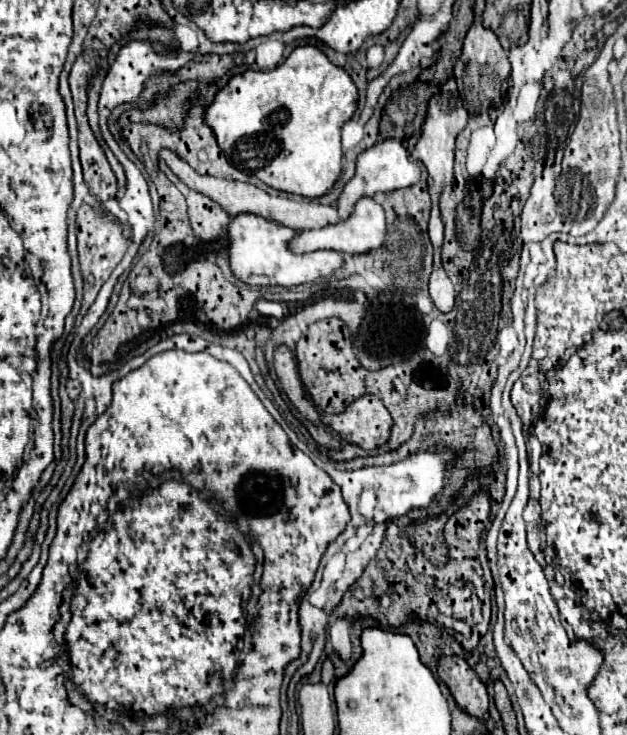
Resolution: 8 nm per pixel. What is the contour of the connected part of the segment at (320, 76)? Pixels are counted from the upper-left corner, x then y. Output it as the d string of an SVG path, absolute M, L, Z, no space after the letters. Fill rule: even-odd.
M299 46L273 70L247 70L233 76L207 108L205 122L213 128L219 148L227 158L231 158L229 162L237 170L257 176L271 188L315 198L329 192L341 174L341 128L347 120L351 120L355 110L357 86L349 74L331 64L315 46Z

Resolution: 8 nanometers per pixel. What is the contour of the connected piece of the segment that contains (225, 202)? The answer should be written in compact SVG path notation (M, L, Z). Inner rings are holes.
M161 150L161 158L167 162L167 166L177 174L177 178L181 182L185 182L191 190L197 190L205 196L209 196L211 200L215 200L229 216L237 216L237 214L257 214L263 216L267 220L275 220L283 226L291 226L295 230L311 230L311 228L323 228L329 224L337 224L341 222L339 212L335 206L321 206L321 204L311 204L311 202L295 202L283 196L271 196L265 190L253 186L253 184L245 184L245 182L237 182L237 180L225 180L225 178L215 178L215 176L203 176L199 172L195 172L185 160L181 160L175 152L171 150Z

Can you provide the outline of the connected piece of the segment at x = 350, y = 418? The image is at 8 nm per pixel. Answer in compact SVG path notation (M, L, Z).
M363 396L347 406L339 416L323 414L323 422L329 424L339 438L357 444L365 450L375 450L391 436L393 418L383 402L375 396Z

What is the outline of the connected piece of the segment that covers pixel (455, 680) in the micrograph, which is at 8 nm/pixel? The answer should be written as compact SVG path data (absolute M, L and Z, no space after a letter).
M441 656L437 664L441 680L449 686L457 704L475 718L489 718L489 696L485 684L479 680L475 670L459 656Z

